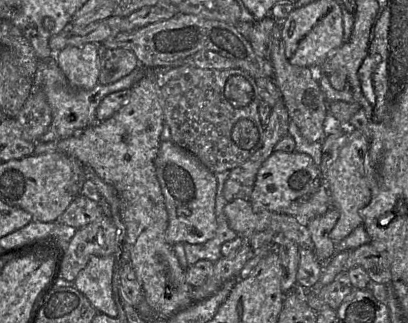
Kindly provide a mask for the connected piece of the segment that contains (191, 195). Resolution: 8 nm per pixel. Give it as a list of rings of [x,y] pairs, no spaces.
[[[173,141],[161,142],[155,159],[155,169],[168,213],[168,226],[165,232],[167,242],[171,245],[176,243],[202,244],[214,238],[218,228],[215,214],[218,182],[215,174],[203,165],[196,156]]]

